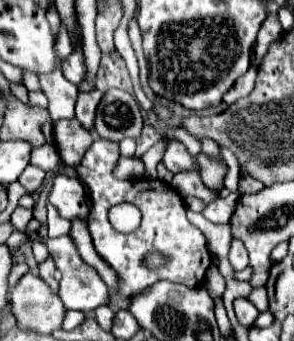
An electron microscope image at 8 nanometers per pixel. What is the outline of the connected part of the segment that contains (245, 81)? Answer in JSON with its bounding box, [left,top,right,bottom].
[224,66,256,104]

